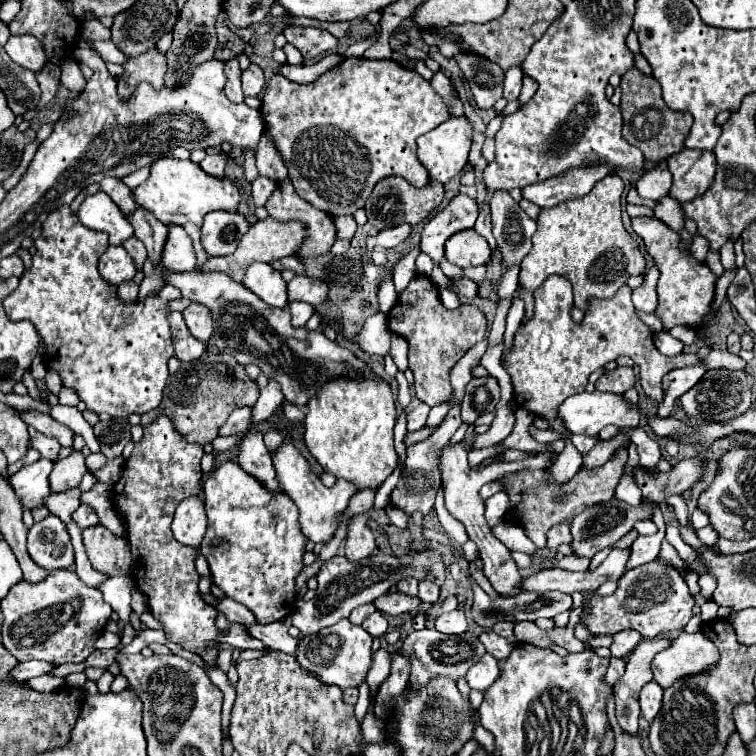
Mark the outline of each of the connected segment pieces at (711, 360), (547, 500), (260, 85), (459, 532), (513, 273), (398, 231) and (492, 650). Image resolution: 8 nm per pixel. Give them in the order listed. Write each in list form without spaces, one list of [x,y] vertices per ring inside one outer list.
[[[711,350],[707,360],[705,360],[705,366],[709,370],[713,368],[729,368],[729,370],[743,370],[745,368],[745,360],[739,358],[737,354],[731,354],[729,350]]]
[[[623,448],[603,466],[599,466],[595,470],[579,470],[575,474],[575,478],[563,486],[545,484],[545,474],[543,474],[545,470],[521,470],[521,472],[503,476],[503,480],[507,484],[505,492],[511,498],[511,508],[505,514],[505,520],[521,524],[521,528],[527,532],[531,542],[537,548],[545,548],[547,530],[551,526],[561,524],[561,522],[571,522],[575,518],[575,514],[579,514],[583,508],[597,504],[597,502],[611,500],[615,496],[615,486],[617,486],[619,478],[623,476],[625,460],[627,460],[627,450]]]
[[[251,64],[245,72],[243,72],[243,94],[245,96],[257,96],[259,92],[263,92],[265,88],[265,76],[263,70],[255,64]]]
[[[443,486],[439,488],[437,498],[435,498],[435,512],[437,512],[439,522],[441,522],[441,526],[445,528],[447,536],[449,536],[455,544],[459,544],[459,546],[461,546],[461,544],[465,544],[465,542],[469,540],[469,536],[467,536],[467,532],[465,532],[463,524],[461,524],[459,520],[455,520],[455,518],[447,512],[447,508],[445,508],[445,504],[443,504]]]
[[[519,264],[509,266],[509,270],[503,274],[503,280],[499,284],[499,298],[507,298],[517,288],[517,276],[519,276]]]
[[[399,224],[395,228],[389,228],[389,230],[383,230],[379,232],[377,236],[369,238],[369,246],[375,248],[375,246],[381,246],[381,248],[395,248],[397,244],[401,244],[409,234],[411,234],[413,226],[411,224]]]
[[[483,632],[483,634],[479,636],[479,640],[481,640],[483,646],[487,648],[487,652],[489,652],[491,656],[495,656],[497,660],[507,658],[507,656],[511,654],[511,650],[515,648],[513,642],[509,642],[507,638],[503,638],[503,636],[495,634],[495,632]]]

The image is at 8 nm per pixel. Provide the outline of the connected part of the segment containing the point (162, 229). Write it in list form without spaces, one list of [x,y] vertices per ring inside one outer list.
[[[137,208],[137,212],[129,216],[129,222],[135,228],[135,236],[145,244],[151,262],[157,264],[167,240],[167,226],[159,222],[151,212],[145,212],[141,208]]]

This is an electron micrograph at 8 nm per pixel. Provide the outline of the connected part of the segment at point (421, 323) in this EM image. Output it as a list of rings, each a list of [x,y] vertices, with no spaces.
[[[415,274],[409,282],[409,286],[405,290],[399,292],[397,304],[393,306],[393,310],[389,312],[389,330],[401,338],[407,340],[409,344],[409,370],[415,376],[415,394],[421,402],[425,402],[427,406],[437,406],[443,402],[449,402],[453,398],[453,388],[451,388],[451,368],[461,360],[461,356],[479,340],[485,338],[487,332],[487,324],[485,324],[485,314],[475,306],[475,304],[461,304],[455,310],[447,310],[441,300],[439,300],[439,290],[437,286],[431,282],[431,278]]]

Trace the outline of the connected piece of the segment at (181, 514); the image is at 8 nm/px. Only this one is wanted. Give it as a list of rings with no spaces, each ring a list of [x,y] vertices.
[[[199,496],[185,498],[173,516],[171,530],[177,538],[179,544],[197,548],[205,536],[207,530],[207,516],[205,516],[205,506]]]

